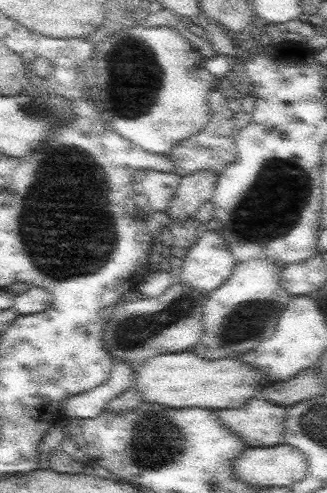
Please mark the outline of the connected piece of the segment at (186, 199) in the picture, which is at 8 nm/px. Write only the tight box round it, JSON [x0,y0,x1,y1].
[166,169,218,221]

